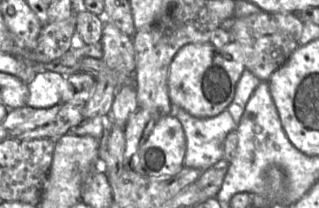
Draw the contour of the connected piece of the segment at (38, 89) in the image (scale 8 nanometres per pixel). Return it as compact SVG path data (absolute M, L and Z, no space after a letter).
M50 70L39 71L28 85L26 106L51 108L62 101L66 76Z

